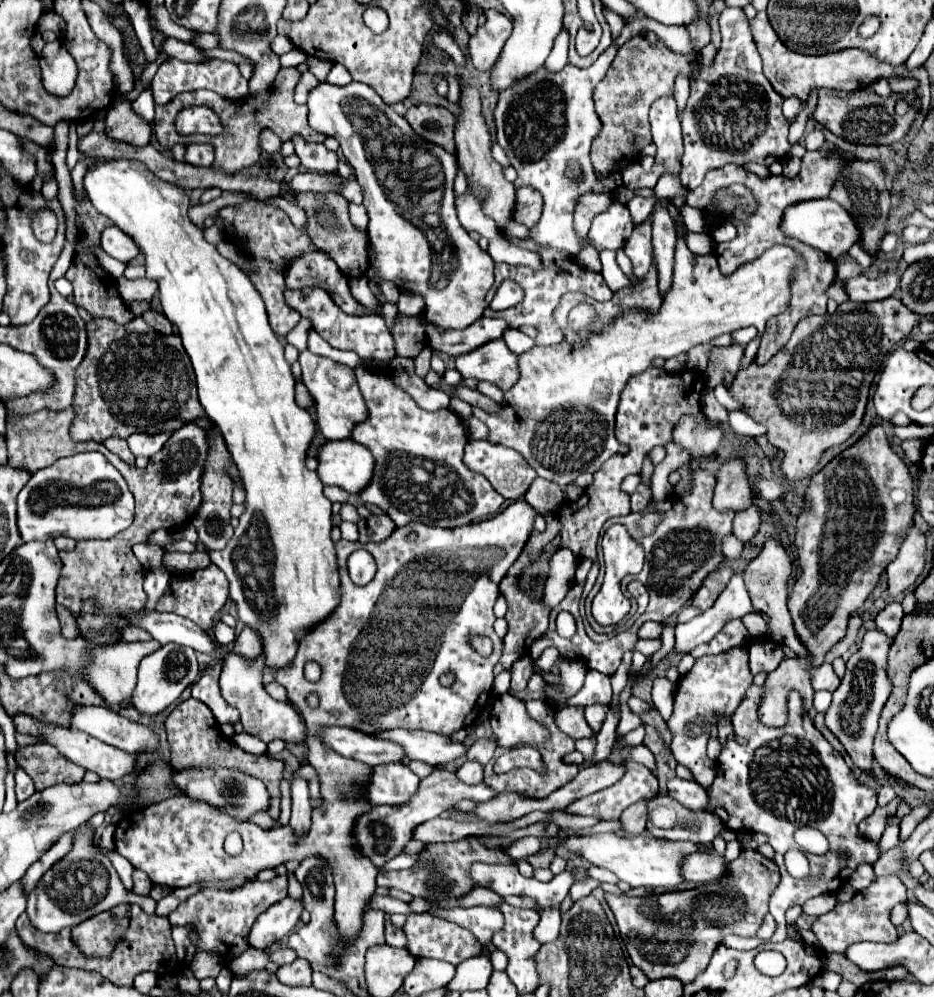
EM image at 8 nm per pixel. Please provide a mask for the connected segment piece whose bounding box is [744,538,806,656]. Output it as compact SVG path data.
M768 538L762 546L762 552L758 554L758 558L754 558L748 568L746 568L746 588L748 594L752 598L752 606L756 610L762 610L764 614L770 616L770 624L768 624L768 636L772 640L776 640L778 644L786 644L794 650L796 656L806 656L806 648L802 646L802 642L798 640L794 628L792 628L792 618L788 612L788 578L792 574L792 560L786 552L786 548L782 546L782 542L778 538Z

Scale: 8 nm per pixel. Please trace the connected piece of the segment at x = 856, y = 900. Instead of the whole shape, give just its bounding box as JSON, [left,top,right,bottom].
[812,874,906,954]

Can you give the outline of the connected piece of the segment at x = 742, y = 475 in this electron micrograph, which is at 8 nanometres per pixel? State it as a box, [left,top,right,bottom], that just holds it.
[714,460,752,512]

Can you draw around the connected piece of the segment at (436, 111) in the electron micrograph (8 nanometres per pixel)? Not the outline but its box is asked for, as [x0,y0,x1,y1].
[406,106,458,154]

